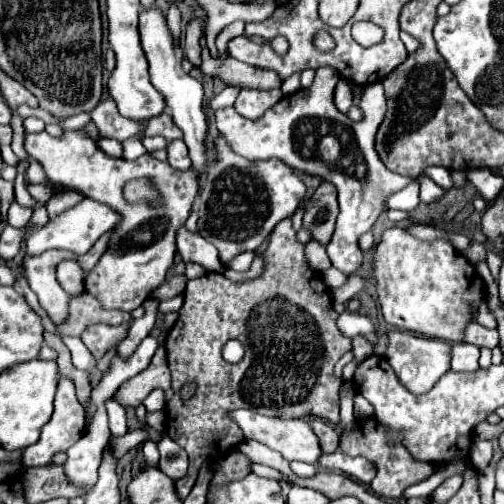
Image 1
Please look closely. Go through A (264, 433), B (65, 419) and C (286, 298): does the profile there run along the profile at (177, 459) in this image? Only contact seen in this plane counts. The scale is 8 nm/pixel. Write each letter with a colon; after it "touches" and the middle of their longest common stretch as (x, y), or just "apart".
A: apart
B: apart
C: touches (186, 454)

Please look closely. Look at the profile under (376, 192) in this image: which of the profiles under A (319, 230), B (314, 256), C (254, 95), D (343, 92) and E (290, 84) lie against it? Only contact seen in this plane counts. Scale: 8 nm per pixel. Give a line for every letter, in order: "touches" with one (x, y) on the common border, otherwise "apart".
A: touches (338, 206)
B: touches (328, 256)
C: touches (261, 116)
D: touches (334, 101)
E: touches (292, 93)

